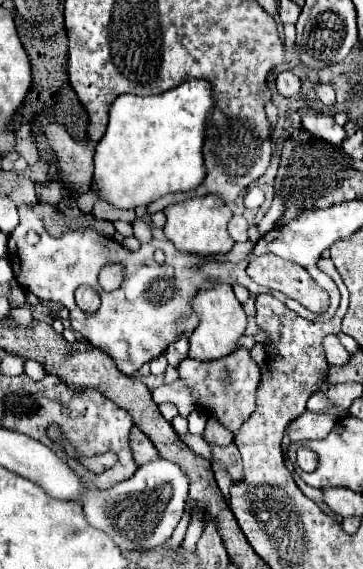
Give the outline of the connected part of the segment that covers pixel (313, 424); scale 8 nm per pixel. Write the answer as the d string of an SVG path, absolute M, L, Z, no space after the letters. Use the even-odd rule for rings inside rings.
M303 412L301 416L297 416L295 422L291 422L287 426L287 436L293 444L299 442L307 442L307 440L317 440L317 438L325 438L331 428L335 426L337 418L331 414L313 414L313 412Z

